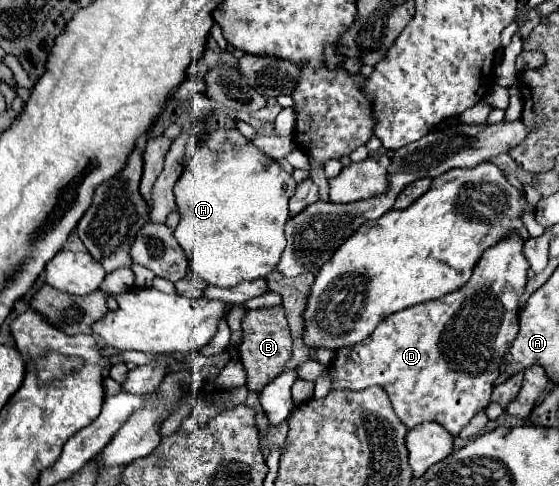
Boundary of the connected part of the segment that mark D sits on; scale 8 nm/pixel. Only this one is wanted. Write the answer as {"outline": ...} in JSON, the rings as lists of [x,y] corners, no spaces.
{"outline":[[[507,236],[499,244],[487,248],[475,266],[471,280],[459,288],[459,292],[449,292],[443,300],[429,300],[427,304],[395,312],[375,328],[373,336],[367,336],[363,342],[343,348],[341,352],[337,350],[337,356],[329,366],[335,388],[365,390],[373,384],[381,386],[389,394],[395,414],[408,429],[423,420],[435,420],[453,436],[459,436],[469,420],[491,400],[493,382],[497,380],[505,354],[517,336],[517,304],[525,292],[527,270],[529,264],[523,256],[523,240]]]}

